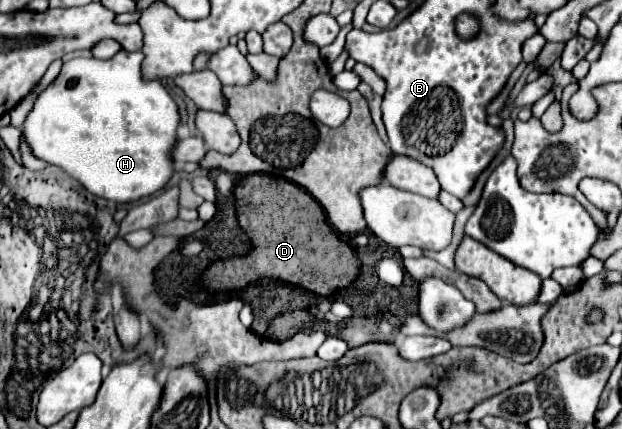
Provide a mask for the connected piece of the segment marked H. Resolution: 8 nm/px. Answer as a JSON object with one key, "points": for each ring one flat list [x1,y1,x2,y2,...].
{"points":[[120,49,114,57,104,61,88,57,64,63,58,77,36,99,22,127,36,157,60,167,96,197,114,203,132,203,148,197,164,189,174,175,170,153,178,141,176,129,180,127,180,111,158,79,144,79,142,61,142,51]]}

